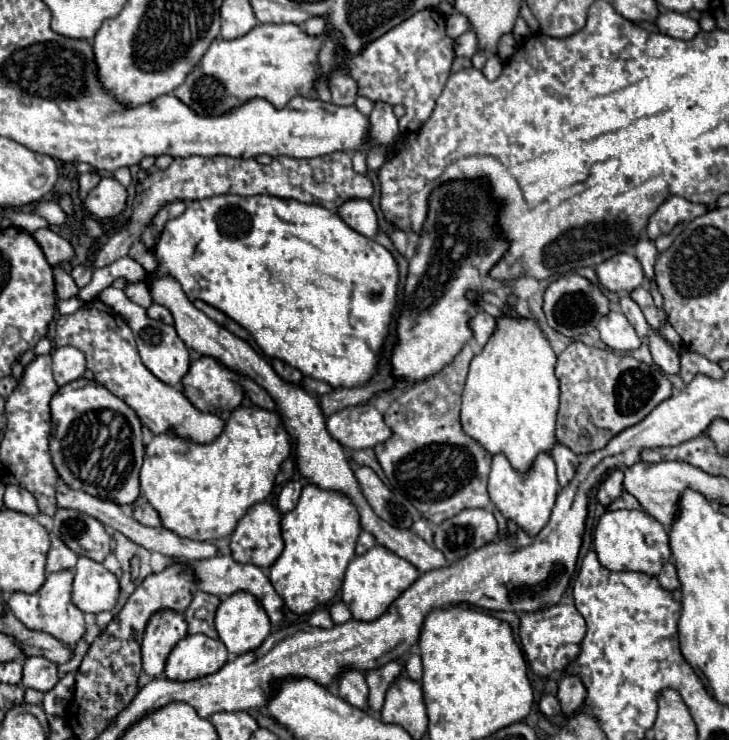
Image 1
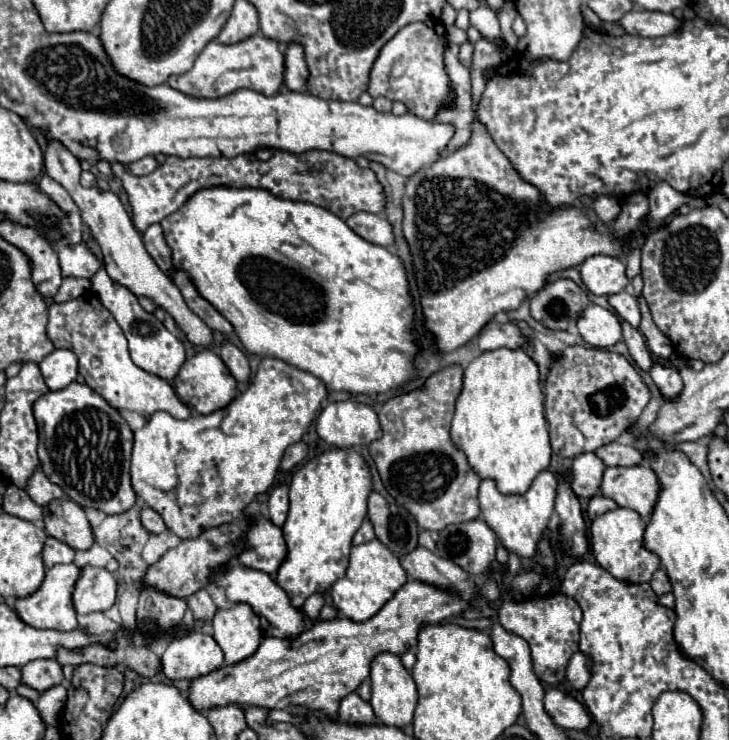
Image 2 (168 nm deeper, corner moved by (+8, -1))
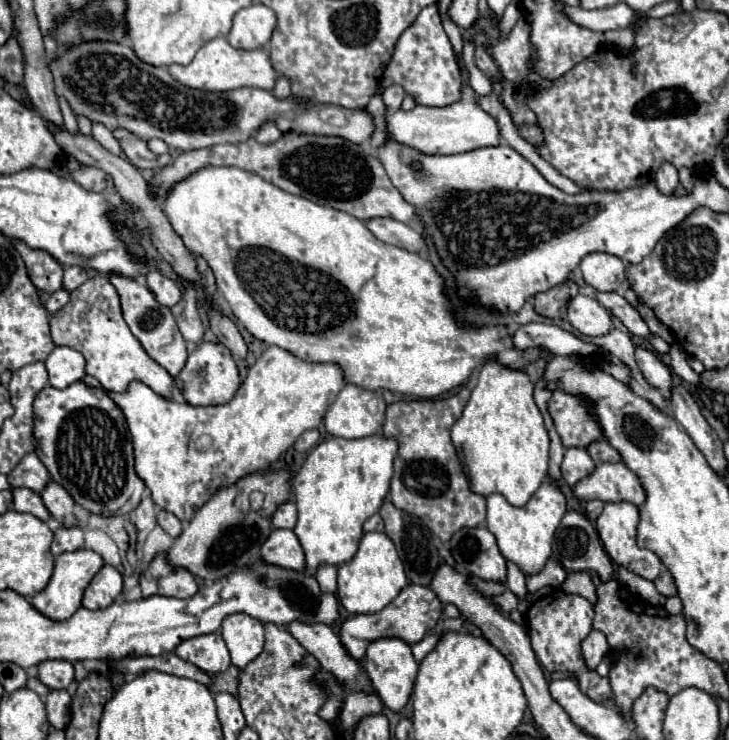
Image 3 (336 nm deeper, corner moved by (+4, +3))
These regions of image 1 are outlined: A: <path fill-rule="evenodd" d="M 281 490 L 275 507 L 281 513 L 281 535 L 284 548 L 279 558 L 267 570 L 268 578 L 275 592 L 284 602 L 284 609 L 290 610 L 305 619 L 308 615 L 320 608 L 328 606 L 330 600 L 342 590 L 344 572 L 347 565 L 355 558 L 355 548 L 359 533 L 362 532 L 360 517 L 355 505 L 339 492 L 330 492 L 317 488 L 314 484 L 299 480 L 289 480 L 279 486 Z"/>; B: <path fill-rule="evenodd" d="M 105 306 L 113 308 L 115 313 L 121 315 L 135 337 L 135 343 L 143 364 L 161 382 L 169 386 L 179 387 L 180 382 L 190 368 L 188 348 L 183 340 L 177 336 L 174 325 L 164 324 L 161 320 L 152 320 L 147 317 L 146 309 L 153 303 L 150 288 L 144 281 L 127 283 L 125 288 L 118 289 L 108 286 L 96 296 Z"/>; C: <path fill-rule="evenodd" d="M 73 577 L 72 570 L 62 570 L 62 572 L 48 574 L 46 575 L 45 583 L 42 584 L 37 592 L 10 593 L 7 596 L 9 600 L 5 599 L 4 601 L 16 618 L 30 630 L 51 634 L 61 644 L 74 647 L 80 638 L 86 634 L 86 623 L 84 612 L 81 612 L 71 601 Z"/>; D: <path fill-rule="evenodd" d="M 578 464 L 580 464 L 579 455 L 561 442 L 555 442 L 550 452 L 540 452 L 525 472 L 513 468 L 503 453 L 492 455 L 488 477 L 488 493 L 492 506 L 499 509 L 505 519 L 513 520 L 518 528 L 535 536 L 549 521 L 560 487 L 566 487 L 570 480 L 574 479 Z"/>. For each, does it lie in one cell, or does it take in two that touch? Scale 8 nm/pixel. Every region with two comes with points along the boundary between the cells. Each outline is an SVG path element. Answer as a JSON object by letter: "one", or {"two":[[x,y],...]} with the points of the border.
{"A":{"two":[[305,484],[294,506],[281,514]]},"B":{"two":[[122,288],[122,291],[134,303],[145,309]]},"C":"one","D":{"two":[[550,452],[555,469],[560,486]]}}

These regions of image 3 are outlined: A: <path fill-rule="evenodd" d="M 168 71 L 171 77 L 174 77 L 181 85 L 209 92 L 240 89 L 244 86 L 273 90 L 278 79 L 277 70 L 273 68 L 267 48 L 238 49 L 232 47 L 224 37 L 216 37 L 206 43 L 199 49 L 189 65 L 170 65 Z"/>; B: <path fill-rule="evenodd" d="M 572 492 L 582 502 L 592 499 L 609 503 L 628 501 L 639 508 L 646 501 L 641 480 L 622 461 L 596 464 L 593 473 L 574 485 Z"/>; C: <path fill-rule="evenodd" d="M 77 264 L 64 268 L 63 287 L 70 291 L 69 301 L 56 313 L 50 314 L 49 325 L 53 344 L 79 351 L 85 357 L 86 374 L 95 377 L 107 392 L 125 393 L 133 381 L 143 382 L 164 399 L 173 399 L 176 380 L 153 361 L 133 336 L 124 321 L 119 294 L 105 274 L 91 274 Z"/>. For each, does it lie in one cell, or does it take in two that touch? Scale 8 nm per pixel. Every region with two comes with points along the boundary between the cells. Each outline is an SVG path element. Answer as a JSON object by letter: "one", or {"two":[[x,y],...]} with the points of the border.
{"A":"one","B":"one","C":{"two":[[91,275],[80,285],[70,291]]}}

